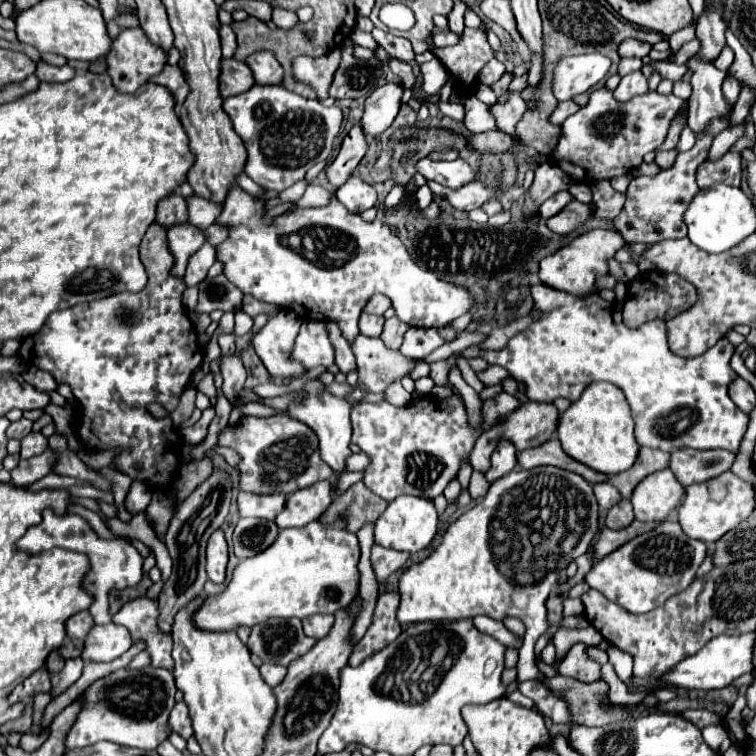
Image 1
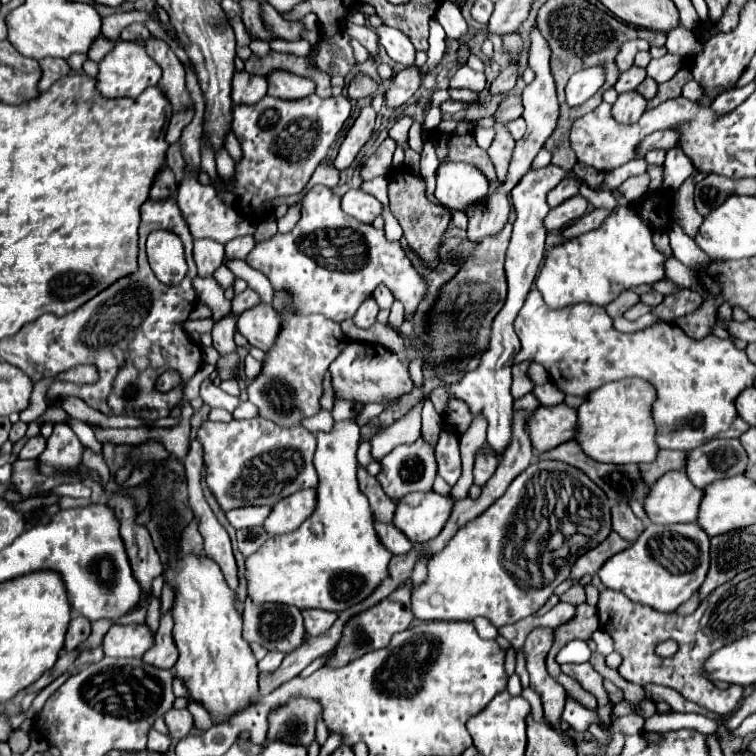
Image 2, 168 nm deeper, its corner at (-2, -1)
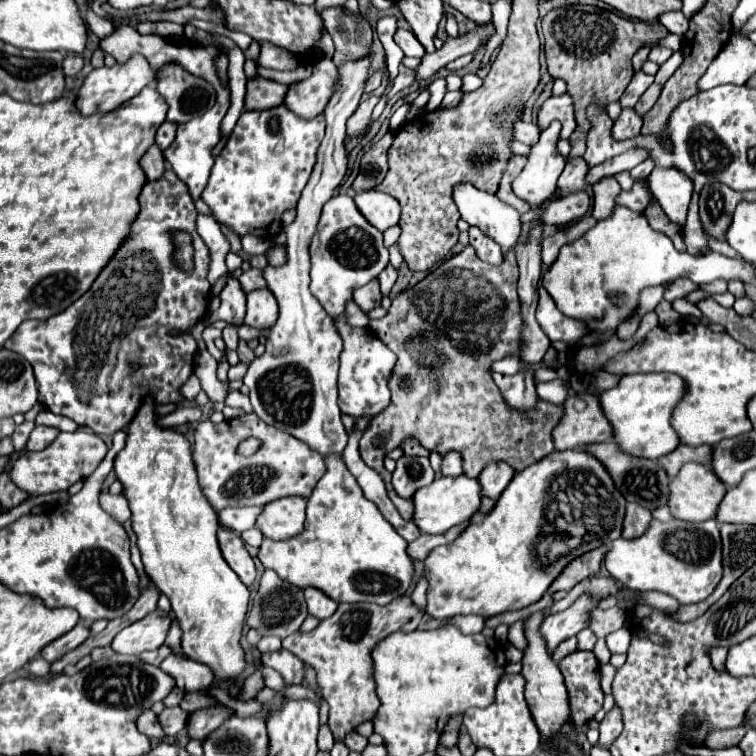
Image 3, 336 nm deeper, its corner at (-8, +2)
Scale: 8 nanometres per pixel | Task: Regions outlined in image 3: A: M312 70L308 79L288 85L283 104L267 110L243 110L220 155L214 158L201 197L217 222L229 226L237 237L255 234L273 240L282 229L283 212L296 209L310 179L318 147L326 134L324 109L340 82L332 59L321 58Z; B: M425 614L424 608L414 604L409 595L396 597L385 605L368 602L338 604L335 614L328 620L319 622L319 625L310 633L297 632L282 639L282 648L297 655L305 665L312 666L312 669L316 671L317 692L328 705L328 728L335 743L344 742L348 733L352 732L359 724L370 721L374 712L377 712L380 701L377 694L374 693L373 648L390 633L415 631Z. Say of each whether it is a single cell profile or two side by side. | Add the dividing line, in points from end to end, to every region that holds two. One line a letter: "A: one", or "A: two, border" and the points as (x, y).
A: two, border (283, 104), (304, 118), (314, 117), (318, 113), (323, 112)
B: one

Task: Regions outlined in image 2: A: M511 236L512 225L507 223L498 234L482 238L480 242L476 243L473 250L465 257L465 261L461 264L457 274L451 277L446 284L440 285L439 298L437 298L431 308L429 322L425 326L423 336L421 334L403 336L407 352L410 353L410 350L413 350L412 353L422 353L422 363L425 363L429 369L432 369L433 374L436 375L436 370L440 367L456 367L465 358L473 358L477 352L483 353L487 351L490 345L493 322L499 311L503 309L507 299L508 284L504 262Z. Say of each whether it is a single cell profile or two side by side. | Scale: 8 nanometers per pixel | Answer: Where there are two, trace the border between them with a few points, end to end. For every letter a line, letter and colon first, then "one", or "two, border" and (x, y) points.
A: one

